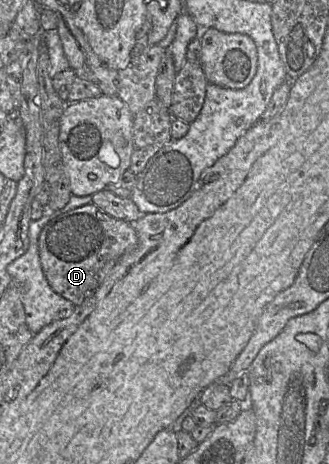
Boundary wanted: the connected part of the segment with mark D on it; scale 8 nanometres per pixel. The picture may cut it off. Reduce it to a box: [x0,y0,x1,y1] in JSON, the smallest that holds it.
[38,203,137,306]

